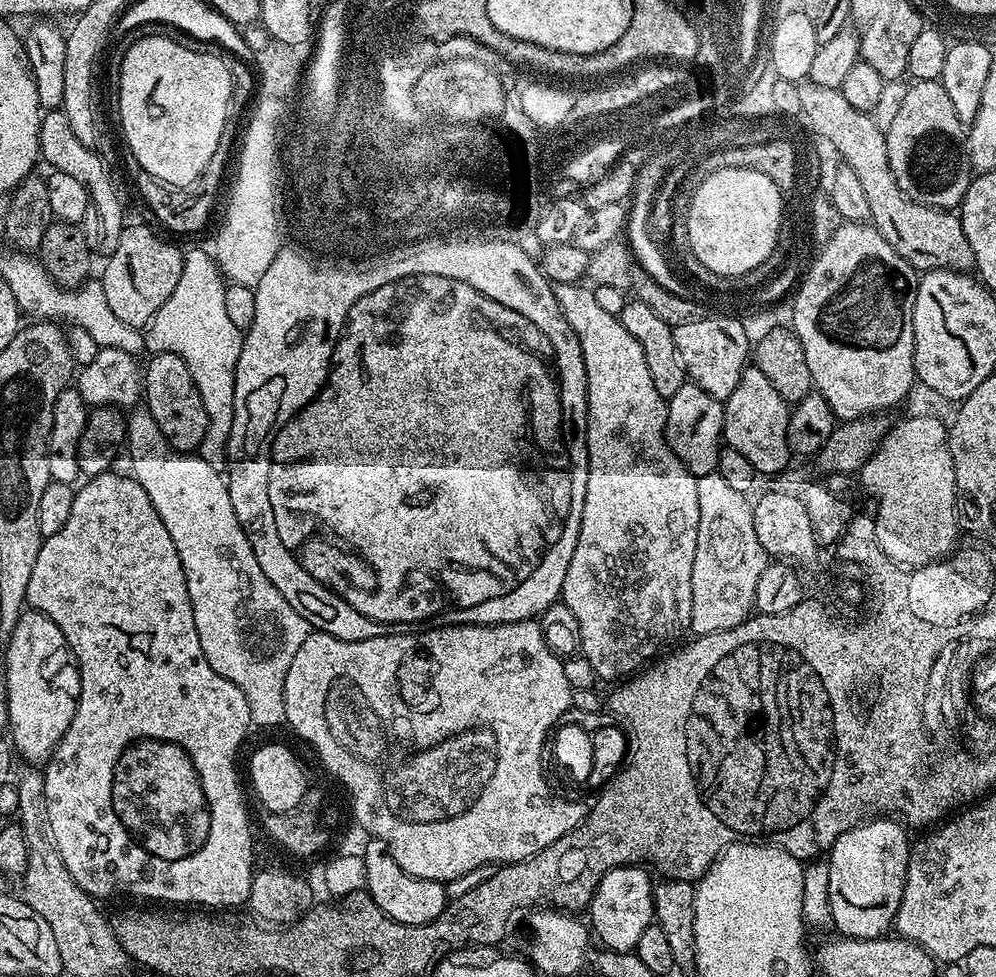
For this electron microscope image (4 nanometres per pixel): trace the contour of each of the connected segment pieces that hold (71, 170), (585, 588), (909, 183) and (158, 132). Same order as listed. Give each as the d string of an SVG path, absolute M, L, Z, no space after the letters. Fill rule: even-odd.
M48 110L41 115L40 118L40 154L43 160L43 163L48 163L49 165L47 166L49 169L52 170L59 170L61 172L65 172L66 174L71 174L77 182L82 182L82 186L86 191L88 191L88 202L89 202L89 208L86 210L86 218L84 219L83 222L83 229L84 233L86 234L86 246L90 251L92 251L93 254L95 254L97 257L101 258L107 258L111 256L112 251L118 247L118 238L124 233L124 229L126 227L126 219L124 220L124 208L122 205L120 205L120 196L118 193L116 193L116 184L114 181L112 181L112 176L110 173L108 173L108 168L106 165L106 160L105 157L100 156L98 153L96 153L92 149L88 149L86 146L82 146L81 139L77 137L77 135L74 134L73 127L70 126L69 119L66 118L66 114L64 113L63 110Z
M578 283L557 284L554 288L570 330L580 339L588 383L586 498L582 502L578 546L574 546L574 558L570 558L560 595L563 604L570 606L574 618L578 618L580 652L594 666L597 677L601 681L619 681L631 677L657 655L659 648L667 649L671 640L692 627L694 550L698 546L700 517L698 482L668 444L664 434L668 402L654 387L638 338L622 326L620 317L609 314L596 301L591 287L584 287Z
M912 80L906 90L906 99L894 117L894 122L885 133L886 158L890 158L890 170L894 174L894 182L916 204L925 204L931 208L945 210L959 209L964 201L968 183L973 178L966 155L966 125L958 118L950 97L941 86L939 80Z
M147 36L141 40L131 41L127 46L129 48L125 50L124 57L120 60L120 128L124 131L124 140L128 143L129 150L132 151L131 159L136 160L142 170L154 174L154 178L170 185L183 184L184 186L184 180L194 179L196 172L200 172L200 168L204 168L204 160L208 160L208 156L212 156L212 148L216 148L216 136L220 136L220 120L224 120L224 107L228 101L228 72L225 70L224 64L220 64L220 60L212 60L213 55L208 51L186 50L186 46L182 46L170 38Z

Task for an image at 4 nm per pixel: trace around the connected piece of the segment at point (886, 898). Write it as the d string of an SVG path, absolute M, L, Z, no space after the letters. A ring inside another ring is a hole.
M868 818L842 833L827 853L830 866L830 914L835 931L841 937L857 940L879 940L887 928L893 927L898 906L906 886L910 839L904 833L905 825L896 818Z

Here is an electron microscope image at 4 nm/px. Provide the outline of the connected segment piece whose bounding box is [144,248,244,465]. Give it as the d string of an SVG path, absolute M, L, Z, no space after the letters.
M200 248L187 249L184 252L182 278L178 278L178 286L174 286L174 294L170 294L170 298L166 298L166 302L162 302L158 314L154 314L152 323L147 325L144 332L144 346L149 353L178 354L178 358L182 358L182 362L186 362L186 370L190 370L190 378L194 378L194 386L198 390L208 419L206 434L200 443L198 455L214 465L219 465L226 456L228 435L234 422L234 378L238 366L238 354L242 354L244 345L244 338L238 330L238 326L234 326L234 322L230 322L230 318L226 314L225 287L226 281L220 267L216 264L213 253L211 251L203 252Z

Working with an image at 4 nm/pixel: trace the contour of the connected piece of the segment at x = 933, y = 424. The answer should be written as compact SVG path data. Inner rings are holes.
M908 416L887 429L873 456L858 472L858 480L873 496L878 546L896 564L913 569L943 560L957 547L958 509L954 458L948 449L948 428L936 416Z

